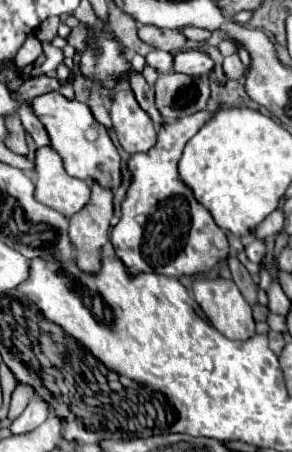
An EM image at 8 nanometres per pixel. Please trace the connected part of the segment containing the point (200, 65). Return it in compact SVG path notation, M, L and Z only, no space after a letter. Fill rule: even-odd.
M187 49L187 51L177 51L173 55L175 73L187 73L193 77L201 77L201 75L207 75L211 69L213 69L213 61L203 51Z

